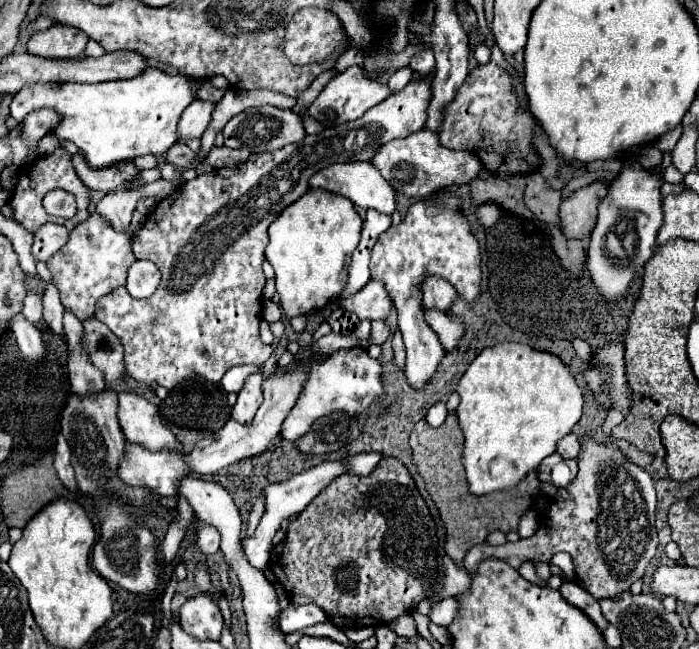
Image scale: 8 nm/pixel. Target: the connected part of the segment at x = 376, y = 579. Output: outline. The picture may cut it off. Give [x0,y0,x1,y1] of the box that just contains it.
[269,457,443,627]

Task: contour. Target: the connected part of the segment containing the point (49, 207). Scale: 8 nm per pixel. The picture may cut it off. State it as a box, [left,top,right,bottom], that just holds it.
[43,189,75,219]

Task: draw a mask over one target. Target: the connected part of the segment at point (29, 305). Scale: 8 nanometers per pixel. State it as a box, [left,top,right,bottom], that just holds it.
[21,295,43,323]

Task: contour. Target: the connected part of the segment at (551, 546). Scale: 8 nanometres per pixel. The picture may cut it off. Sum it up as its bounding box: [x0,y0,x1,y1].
[465,439,659,599]

